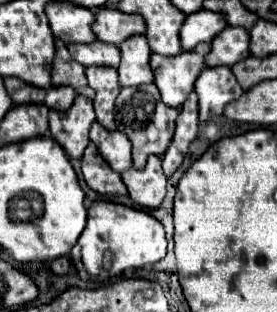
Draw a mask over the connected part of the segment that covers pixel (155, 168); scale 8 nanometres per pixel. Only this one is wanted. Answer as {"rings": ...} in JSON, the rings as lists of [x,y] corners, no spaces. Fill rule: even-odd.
{"rings":[[[151,155],[147,159],[147,165],[143,171],[137,169],[127,169],[121,173],[123,183],[127,185],[129,197],[133,203],[137,203],[143,209],[157,209],[163,199],[165,199],[165,187],[167,187],[167,177],[161,169],[161,159]]]}

